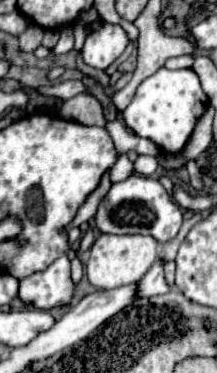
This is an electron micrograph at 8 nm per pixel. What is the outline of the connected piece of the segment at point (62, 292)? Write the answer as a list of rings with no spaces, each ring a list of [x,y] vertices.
[[[61,255],[47,271],[21,279],[19,299],[39,309],[55,309],[69,303],[75,285],[71,281],[67,255]]]

